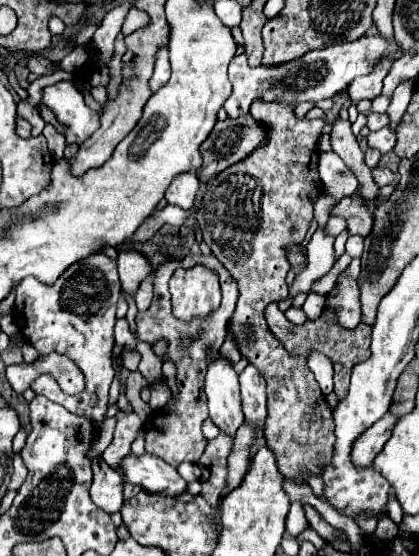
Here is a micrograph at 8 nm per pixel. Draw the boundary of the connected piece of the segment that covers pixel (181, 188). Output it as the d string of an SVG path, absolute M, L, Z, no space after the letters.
M189 171L179 173L179 175L175 175L169 189L165 191L165 199L183 209L189 209L193 205L197 189L199 189L199 179L193 173L189 173Z

